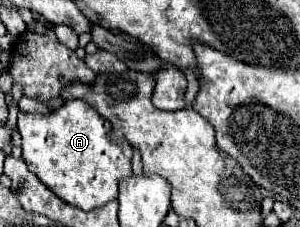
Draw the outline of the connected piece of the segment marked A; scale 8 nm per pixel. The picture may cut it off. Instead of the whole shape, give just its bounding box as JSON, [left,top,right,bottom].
[18,100,134,210]

